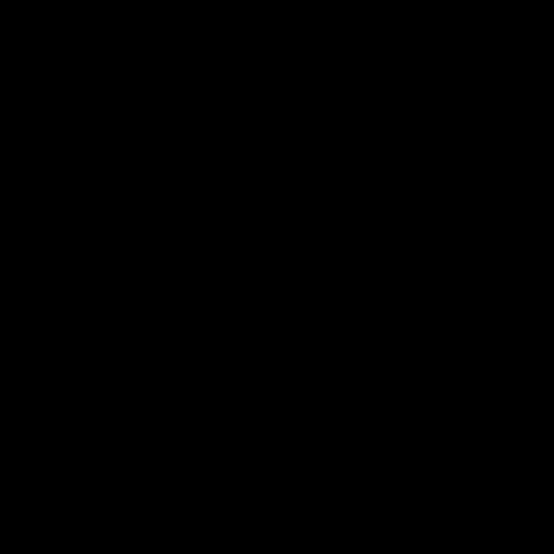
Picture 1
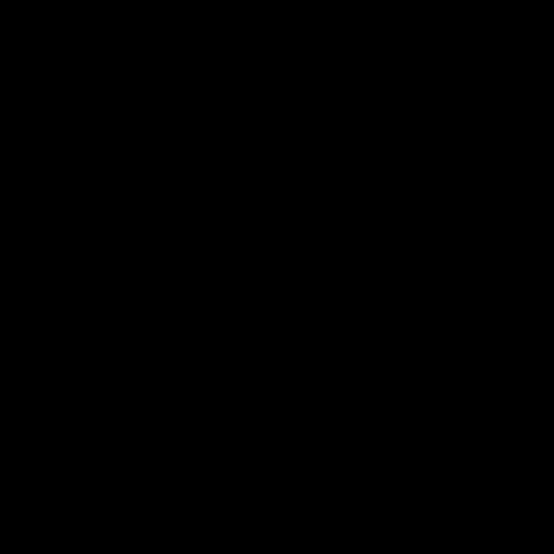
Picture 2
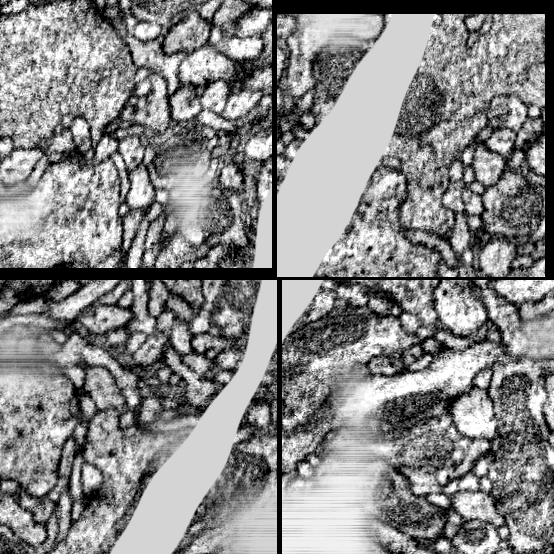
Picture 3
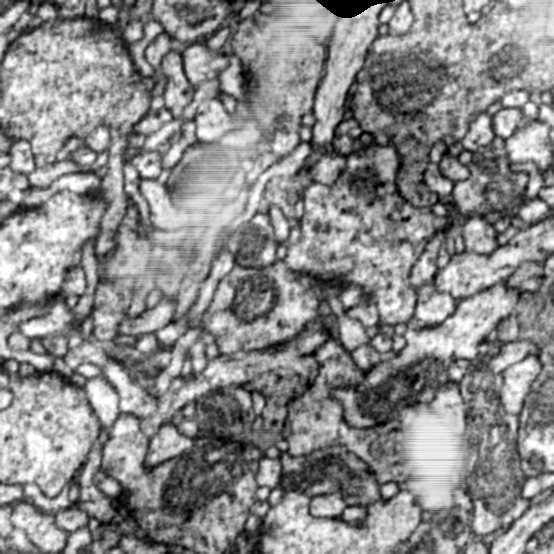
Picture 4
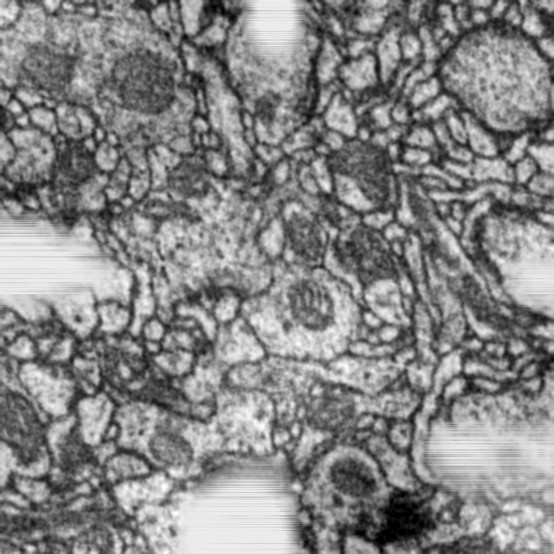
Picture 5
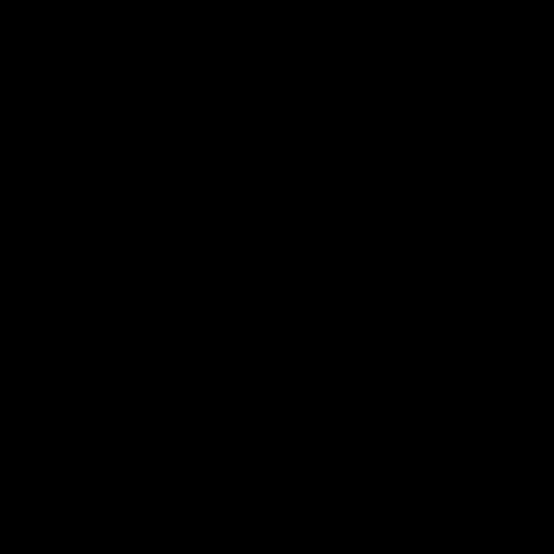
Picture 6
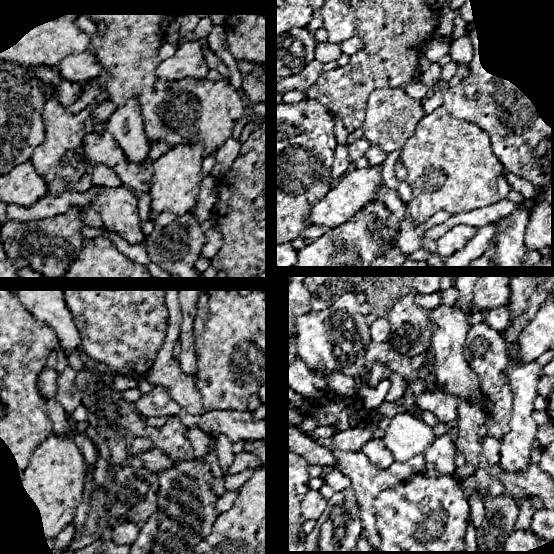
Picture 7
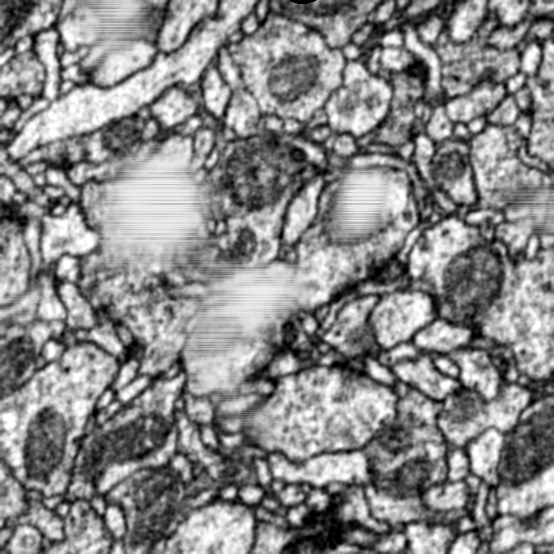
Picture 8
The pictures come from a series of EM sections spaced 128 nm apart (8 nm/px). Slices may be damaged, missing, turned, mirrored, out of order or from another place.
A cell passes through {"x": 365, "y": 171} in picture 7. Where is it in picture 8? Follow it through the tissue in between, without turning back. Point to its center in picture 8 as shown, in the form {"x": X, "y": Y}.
{"x": 302, "y": 212}

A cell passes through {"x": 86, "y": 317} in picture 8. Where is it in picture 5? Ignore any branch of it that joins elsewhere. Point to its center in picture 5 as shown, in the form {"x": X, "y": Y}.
{"x": 287, "y": 382}

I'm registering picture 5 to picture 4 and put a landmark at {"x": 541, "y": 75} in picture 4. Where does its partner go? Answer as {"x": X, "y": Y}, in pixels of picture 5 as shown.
{"x": 12, "y": 75}

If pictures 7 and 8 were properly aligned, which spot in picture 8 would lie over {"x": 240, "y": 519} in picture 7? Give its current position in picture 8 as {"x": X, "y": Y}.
{"x": 83, "y": 399}

